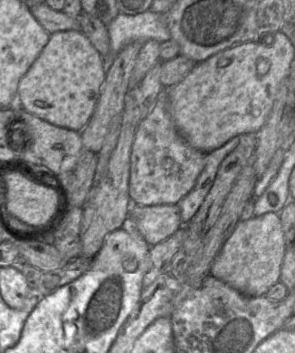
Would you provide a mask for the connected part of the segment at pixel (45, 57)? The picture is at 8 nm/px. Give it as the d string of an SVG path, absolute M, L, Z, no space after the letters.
M79 29L50 34L46 46L21 78L16 104L58 127L81 132L88 124L106 76L106 61Z

